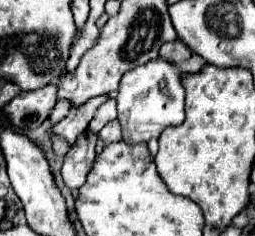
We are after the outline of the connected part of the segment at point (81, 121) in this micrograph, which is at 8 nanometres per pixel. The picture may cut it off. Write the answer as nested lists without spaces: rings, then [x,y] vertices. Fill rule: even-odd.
[[[99,95],[89,99],[87,103],[79,105],[79,107],[71,107],[71,113],[67,115],[67,119],[61,119],[57,125],[51,127],[51,133],[57,133],[61,137],[65,137],[71,145],[77,141],[77,137],[87,129],[89,121],[95,117],[97,109],[109,99],[109,95]]]

